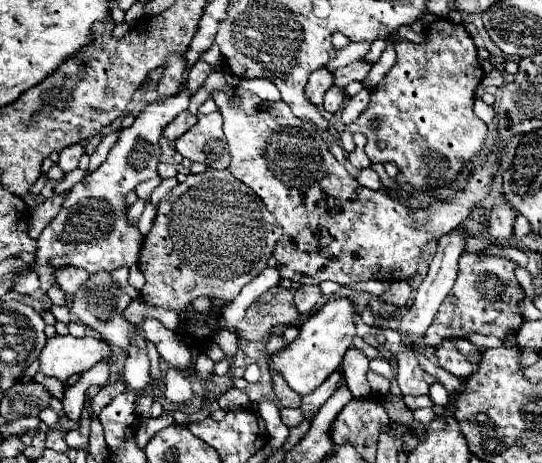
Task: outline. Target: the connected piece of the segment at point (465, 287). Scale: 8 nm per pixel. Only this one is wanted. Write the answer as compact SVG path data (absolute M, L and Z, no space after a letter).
M464 252L460 258L456 284L442 302L438 314L434 316L434 322L426 330L424 344L430 348L438 348L444 338L466 338L472 332L494 334L498 338L518 332L524 324L520 302L526 298L526 294L518 284L514 270L514 260L498 258L486 252Z

